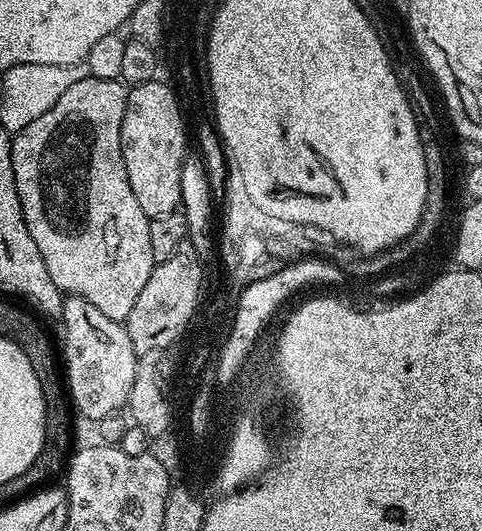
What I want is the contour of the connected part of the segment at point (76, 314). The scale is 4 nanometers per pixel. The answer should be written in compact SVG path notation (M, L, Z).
M76 295L64 298L61 322L61 359L65 364L65 387L74 410L79 410L92 421L122 412L129 401L133 377L139 364L139 355L133 349L133 341L129 341L126 326L120 320L105 317L97 305L89 305L89 301Z

